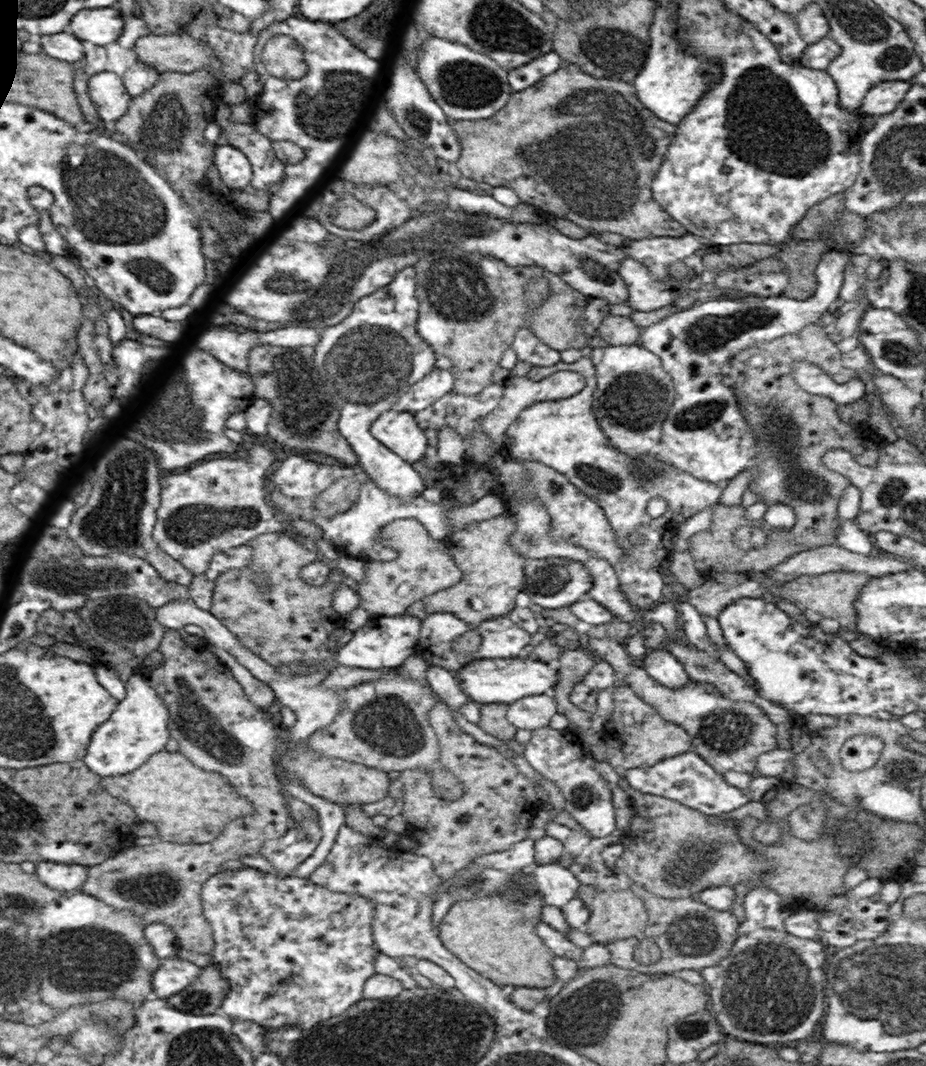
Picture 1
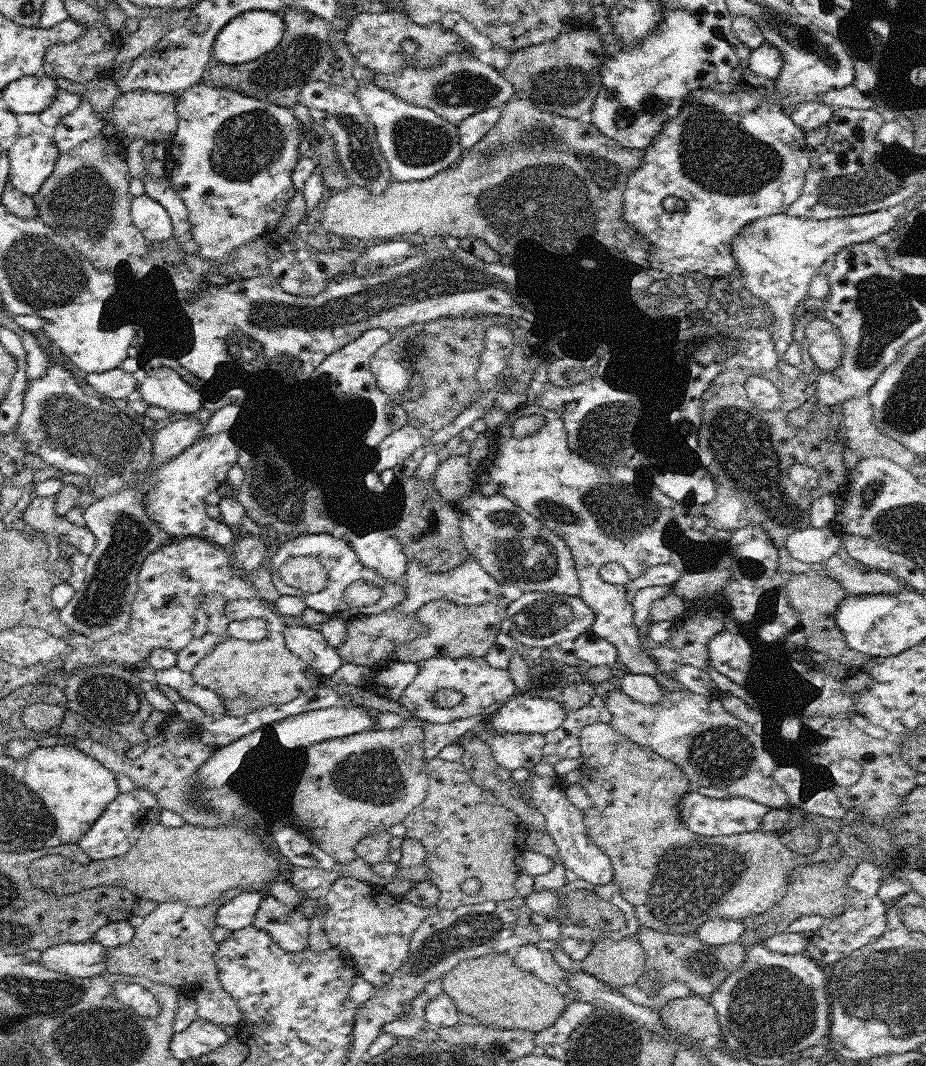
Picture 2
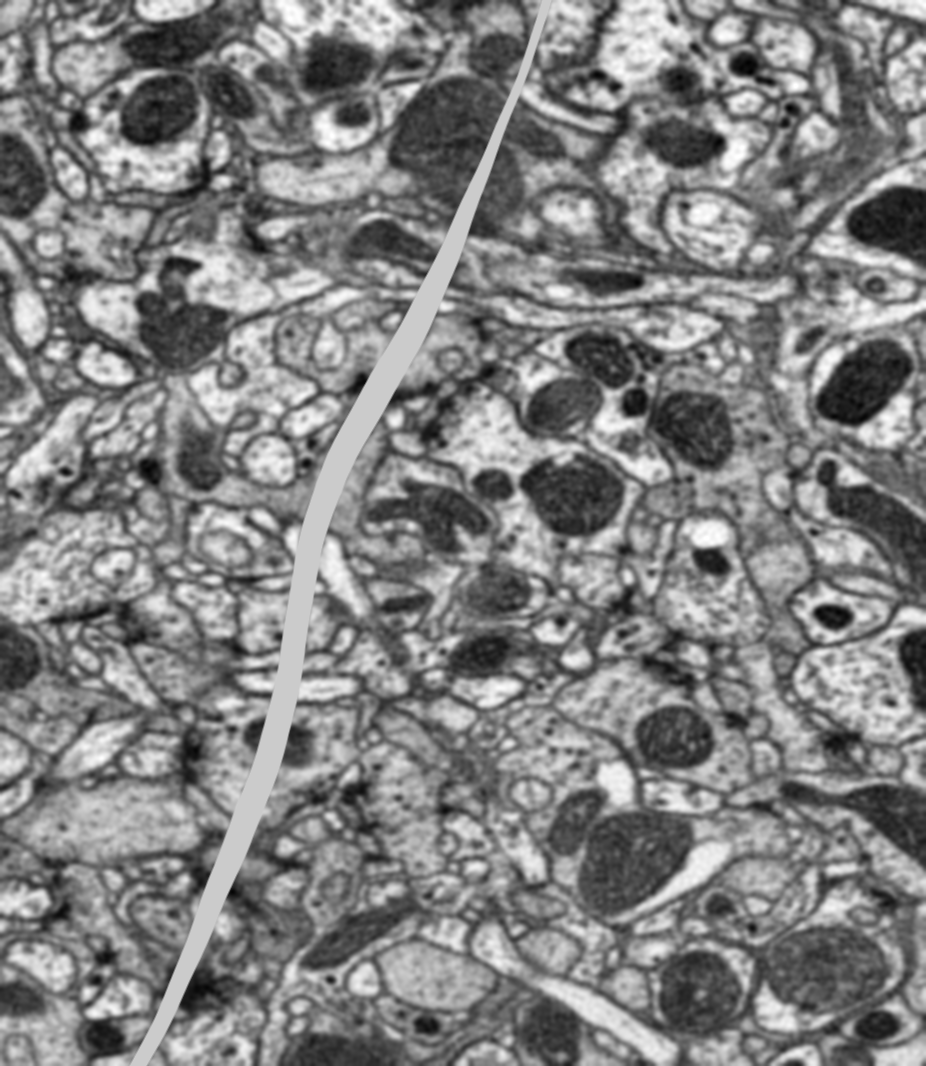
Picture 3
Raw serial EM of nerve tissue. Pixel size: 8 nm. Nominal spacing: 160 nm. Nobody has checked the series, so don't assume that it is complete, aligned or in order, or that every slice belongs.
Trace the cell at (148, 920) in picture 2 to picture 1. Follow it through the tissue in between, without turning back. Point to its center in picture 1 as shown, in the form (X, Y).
(216, 726)

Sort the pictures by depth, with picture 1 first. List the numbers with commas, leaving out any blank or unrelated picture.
1, 2, 3

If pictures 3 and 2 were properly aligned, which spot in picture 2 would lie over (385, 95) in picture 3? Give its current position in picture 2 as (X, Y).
(455, 126)

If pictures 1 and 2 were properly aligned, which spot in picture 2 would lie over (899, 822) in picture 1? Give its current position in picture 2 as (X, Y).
(894, 829)

